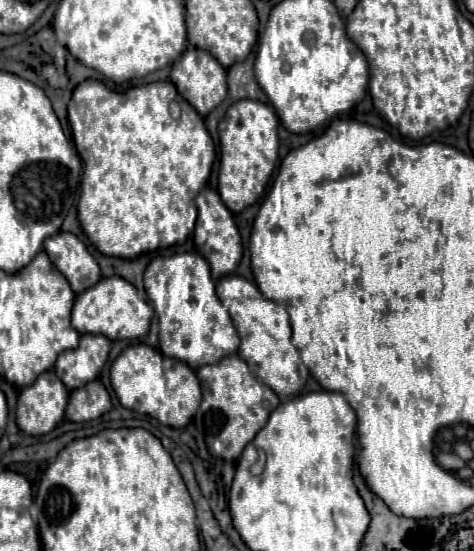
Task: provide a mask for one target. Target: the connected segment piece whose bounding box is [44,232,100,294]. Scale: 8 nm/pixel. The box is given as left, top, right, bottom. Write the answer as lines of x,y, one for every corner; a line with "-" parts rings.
60,232
50,240
44,240
44,252
70,282
74,294
92,288
100,280
98,262
74,234

